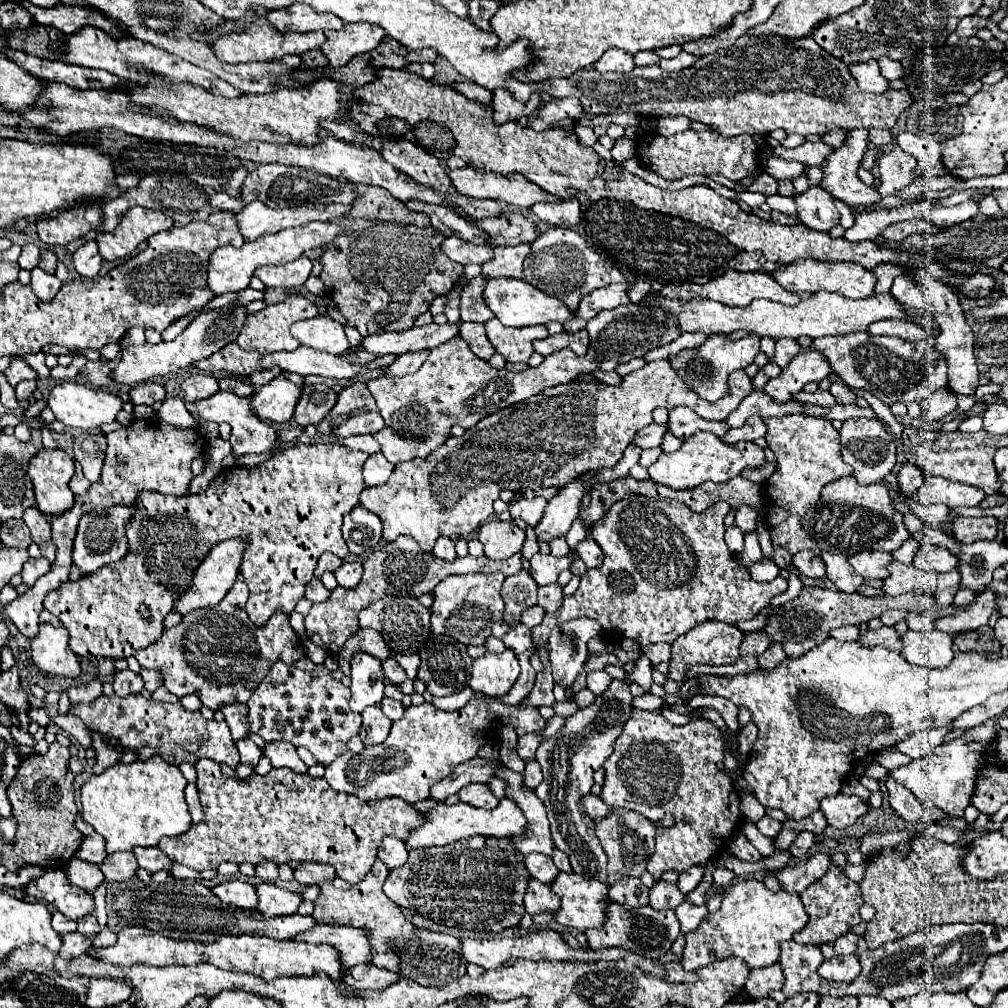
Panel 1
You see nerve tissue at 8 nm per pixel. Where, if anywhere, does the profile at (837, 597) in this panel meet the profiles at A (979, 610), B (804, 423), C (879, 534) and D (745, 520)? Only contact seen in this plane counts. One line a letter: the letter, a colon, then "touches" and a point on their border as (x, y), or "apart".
A: touches (948, 615)
B: touches (846, 591)
C: apart
D: apart

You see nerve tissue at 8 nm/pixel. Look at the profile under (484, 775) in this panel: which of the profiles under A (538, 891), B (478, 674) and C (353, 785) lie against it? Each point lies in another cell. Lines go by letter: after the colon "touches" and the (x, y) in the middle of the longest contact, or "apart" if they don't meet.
A: apart
B: apart
C: touches (449, 774)

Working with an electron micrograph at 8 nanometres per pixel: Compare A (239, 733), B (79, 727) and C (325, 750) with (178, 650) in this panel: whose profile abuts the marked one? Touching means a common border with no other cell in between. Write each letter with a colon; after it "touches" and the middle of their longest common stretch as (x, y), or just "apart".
A: touches (231, 703)
B: apart
C: touches (266, 675)

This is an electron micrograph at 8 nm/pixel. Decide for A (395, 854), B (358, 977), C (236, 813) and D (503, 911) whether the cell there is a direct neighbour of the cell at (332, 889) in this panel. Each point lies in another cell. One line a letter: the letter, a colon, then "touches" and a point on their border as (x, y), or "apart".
A: touches (383, 863)
B: touches (386, 969)
C: touches (361, 880)
D: touches (386, 895)

